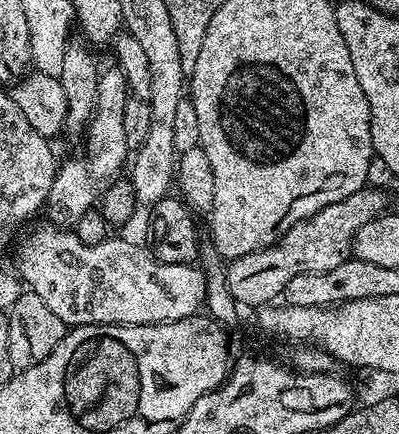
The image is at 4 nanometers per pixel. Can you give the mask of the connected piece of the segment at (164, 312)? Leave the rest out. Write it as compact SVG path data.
M45 227L46 229L34 229L18 245L18 269L21 280L29 292L40 295L44 304L50 308L68 327L80 325L159 325L165 321L179 321L185 317L195 316L203 308L206 300L206 278L201 268L194 265L169 265L159 261L149 248L141 249L134 241L121 241L117 235L111 236L104 243L89 245L80 243L80 239L69 228L66 227Z

